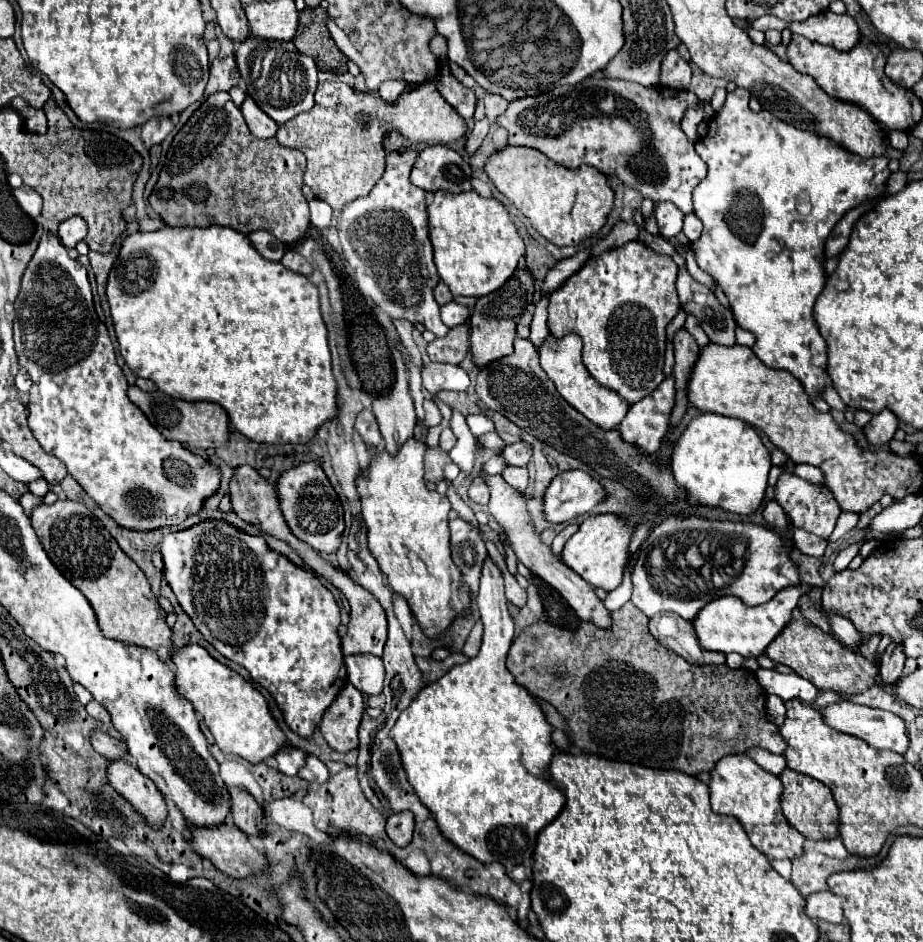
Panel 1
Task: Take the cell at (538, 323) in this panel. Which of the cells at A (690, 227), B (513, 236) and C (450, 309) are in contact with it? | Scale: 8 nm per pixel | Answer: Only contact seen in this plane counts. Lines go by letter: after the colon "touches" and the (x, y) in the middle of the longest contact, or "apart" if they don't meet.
A: apart
B: apart
C: apart

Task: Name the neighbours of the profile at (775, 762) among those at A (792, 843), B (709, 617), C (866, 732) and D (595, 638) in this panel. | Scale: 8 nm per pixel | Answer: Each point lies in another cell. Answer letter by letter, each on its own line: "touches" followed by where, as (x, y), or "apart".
A: touches (760, 766)
B: apart
C: apart
D: touches (763, 748)

